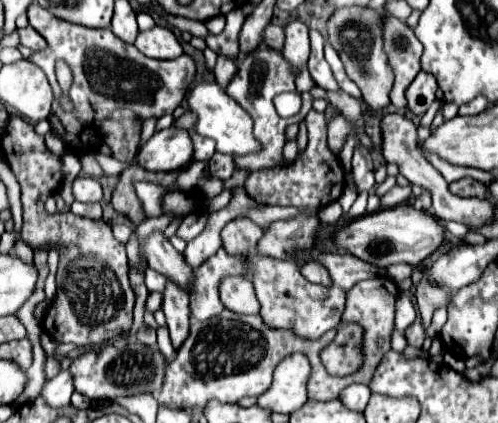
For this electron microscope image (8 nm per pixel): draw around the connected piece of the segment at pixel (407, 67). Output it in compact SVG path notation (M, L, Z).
M387 17L383 23L383 39L385 39L385 53L389 55L389 63L395 71L395 85L391 89L391 103L395 107L405 107L405 91L411 81L421 71L421 53L423 45L415 37L415 33L397 17Z

